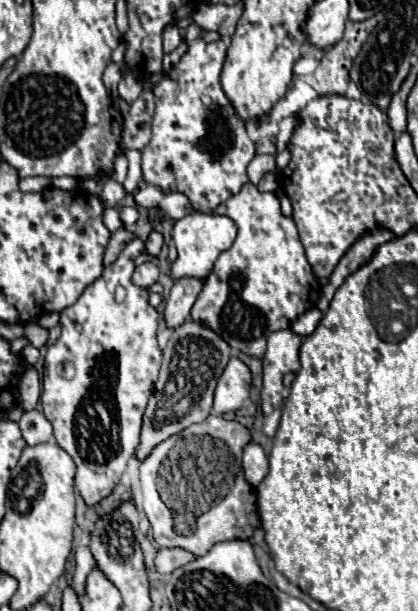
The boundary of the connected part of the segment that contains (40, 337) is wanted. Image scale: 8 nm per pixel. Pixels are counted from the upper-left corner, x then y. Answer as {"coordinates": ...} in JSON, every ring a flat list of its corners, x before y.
{"coordinates":[[27,324,25,326,25,336,31,340,31,344,35,348,41,348,49,340,49,330,43,328,43,326,39,326,39,324]]}

